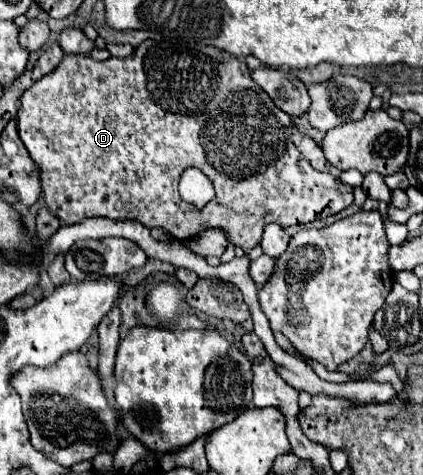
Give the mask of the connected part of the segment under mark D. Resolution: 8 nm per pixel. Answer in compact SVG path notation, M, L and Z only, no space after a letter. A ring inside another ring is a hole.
M147 39L129 57L123 57L123 59L109 57L107 61L95 61L95 59L91 59L91 55L65 55L55 71L41 77L39 81L35 81L21 95L17 127L19 127L21 141L25 143L33 161L41 169L41 185L43 185L45 203L51 209L51 213L55 213L61 219L63 225L71 225L71 223L83 221L87 217L135 219L149 229L161 227L161 229L169 231L171 235L183 237L179 241L187 241L189 237L195 237L199 231L209 229L209 227L223 227L227 231L227 239L233 245L239 245L245 253L249 253L255 247L255 241L261 241L263 229L269 223L277 223L281 227L303 225L303 223L311 223L315 219L325 219L329 215L335 215L353 203L353 187L341 183L341 179L337 179L329 173L321 147L313 139L309 139L297 131L291 117L287 113L283 113L269 99L269 95L251 79L251 73L243 59L231 57L227 61L213 61L211 57L207 57L187 45L179 45L179 43ZM191 165L199 167L215 185L215 199L209 201L203 209L195 209L191 203L185 203L179 197L179 189L177 189L179 177Z

